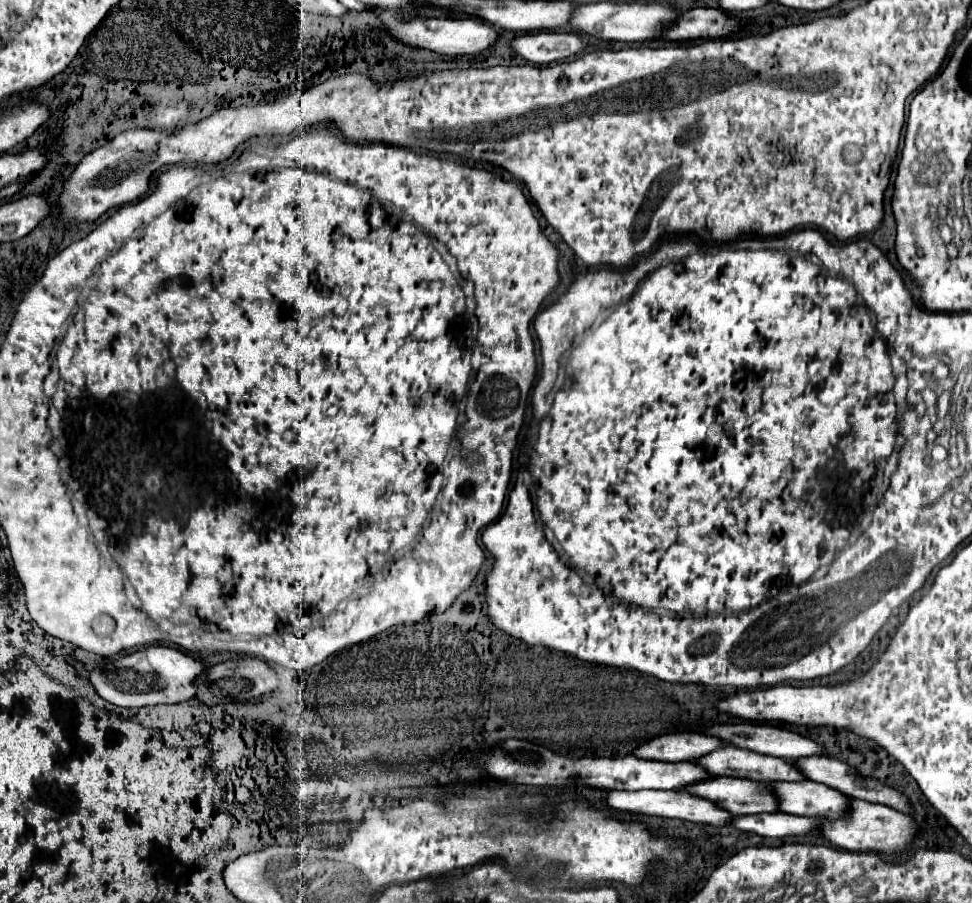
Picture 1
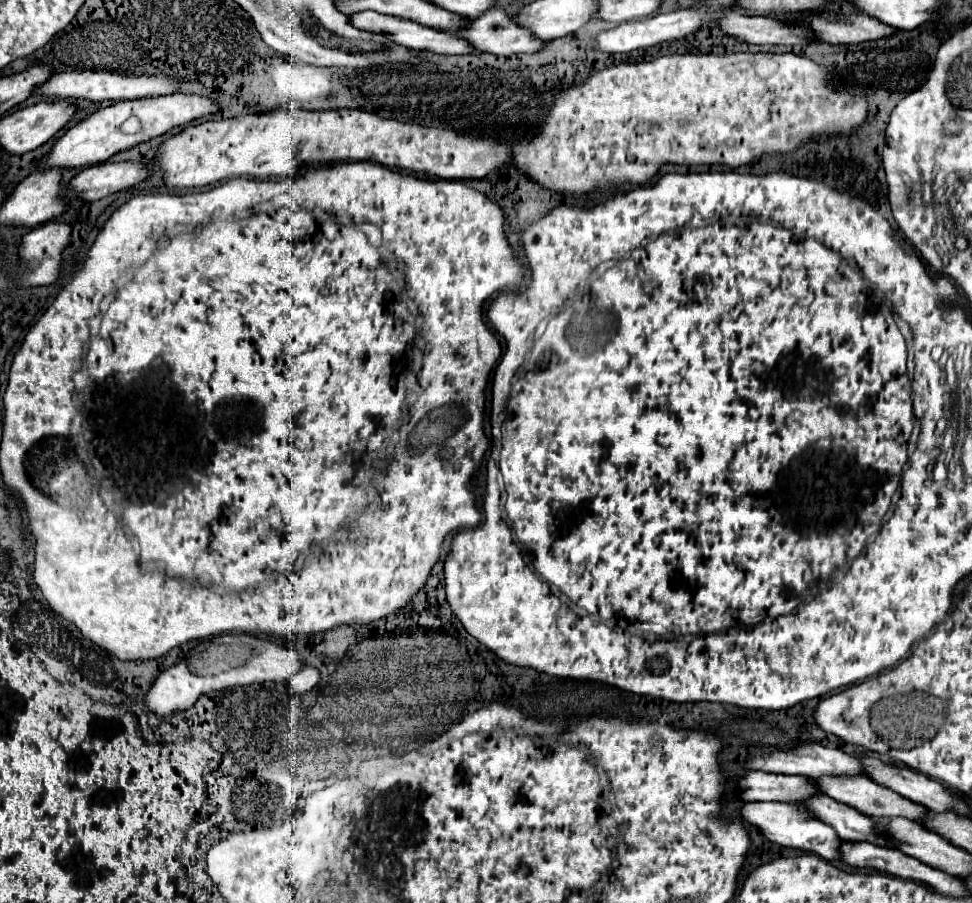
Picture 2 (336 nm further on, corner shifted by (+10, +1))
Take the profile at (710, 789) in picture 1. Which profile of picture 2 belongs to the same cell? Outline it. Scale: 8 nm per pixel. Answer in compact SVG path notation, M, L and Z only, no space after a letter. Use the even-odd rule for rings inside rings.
M815 794L813 798L807 798L803 804L807 806L807 810L811 810L811 814L815 814L815 818L833 826L833 830L837 832L841 840L851 840L851 842L867 840L879 846L893 848L889 842L883 842L879 828L869 816L857 812L855 808L847 804L835 802L833 798L827 798L825 794Z

